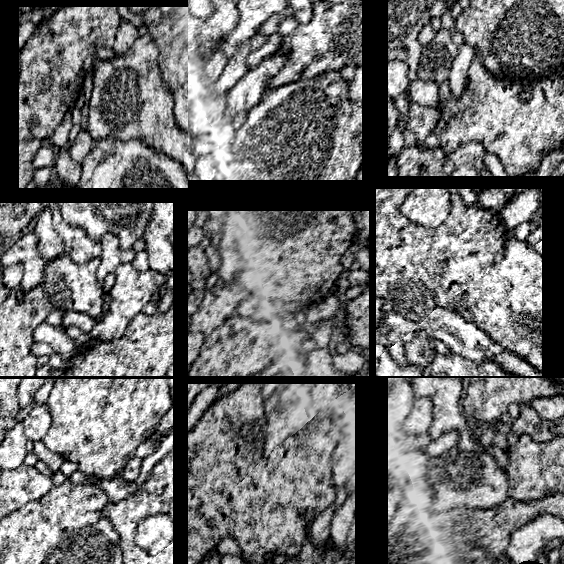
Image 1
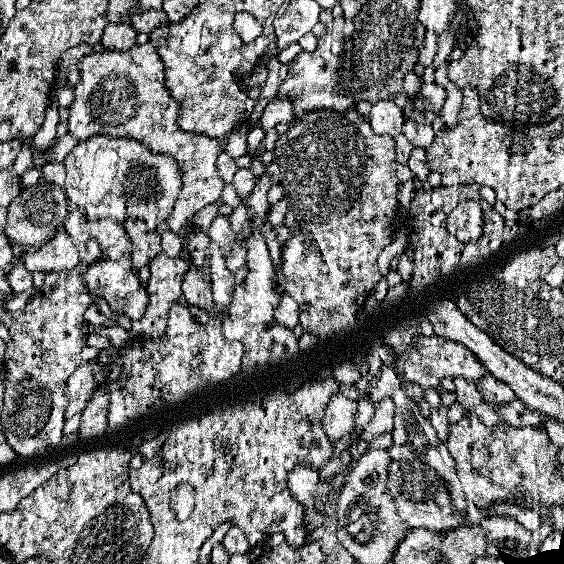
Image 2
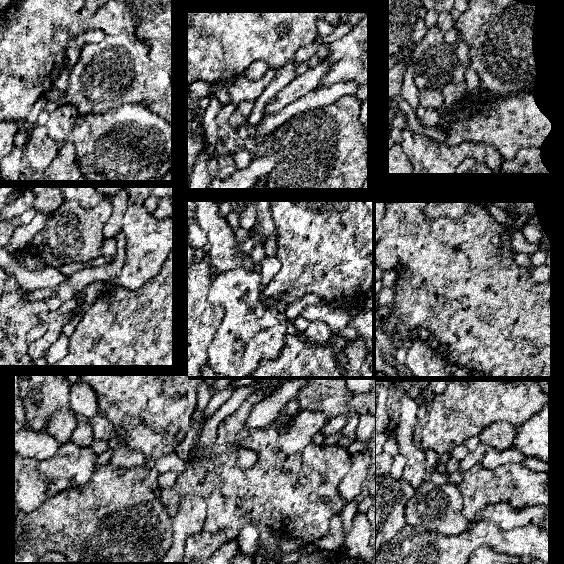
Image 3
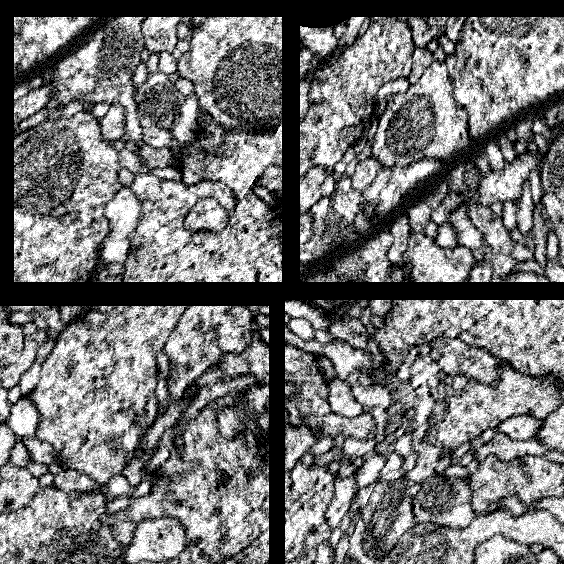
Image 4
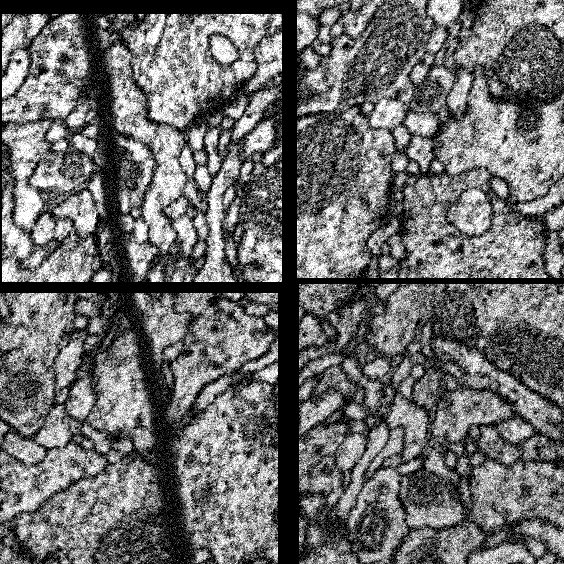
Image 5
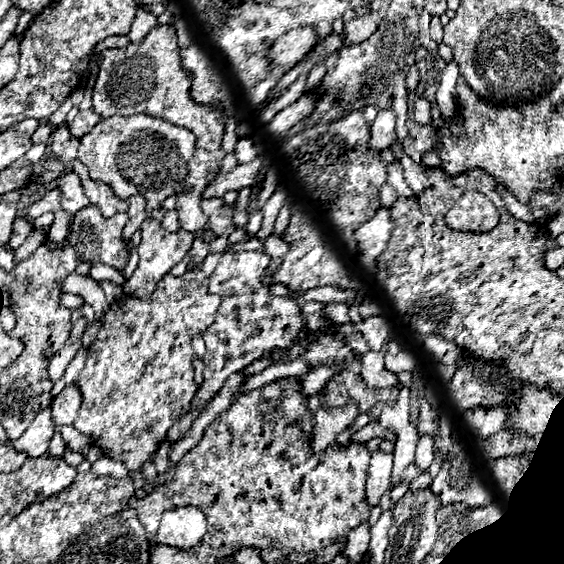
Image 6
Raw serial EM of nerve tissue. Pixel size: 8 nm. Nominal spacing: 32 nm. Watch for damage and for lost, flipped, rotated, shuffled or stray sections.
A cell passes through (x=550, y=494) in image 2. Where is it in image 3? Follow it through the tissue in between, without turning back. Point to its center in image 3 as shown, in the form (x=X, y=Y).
(x=512, y=483)

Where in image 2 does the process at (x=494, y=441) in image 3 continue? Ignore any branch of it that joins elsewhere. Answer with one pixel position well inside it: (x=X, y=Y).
(x=493, y=390)

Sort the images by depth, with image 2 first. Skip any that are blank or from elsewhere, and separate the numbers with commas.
2, 5, 1, 6, 4, 3

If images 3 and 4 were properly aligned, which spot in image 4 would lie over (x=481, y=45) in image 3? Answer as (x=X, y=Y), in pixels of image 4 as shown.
(x=208, y=85)

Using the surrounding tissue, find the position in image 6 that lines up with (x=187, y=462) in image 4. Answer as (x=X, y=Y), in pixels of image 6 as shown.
(x=215, y=449)

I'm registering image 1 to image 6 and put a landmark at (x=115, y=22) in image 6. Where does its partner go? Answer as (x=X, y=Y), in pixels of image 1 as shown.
(x=104, y=35)

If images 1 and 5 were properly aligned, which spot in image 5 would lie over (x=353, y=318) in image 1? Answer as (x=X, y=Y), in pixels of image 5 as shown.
(x=382, y=322)

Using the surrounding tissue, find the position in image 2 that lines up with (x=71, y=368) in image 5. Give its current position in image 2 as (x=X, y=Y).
(x=82, y=393)

